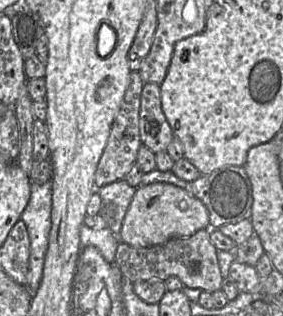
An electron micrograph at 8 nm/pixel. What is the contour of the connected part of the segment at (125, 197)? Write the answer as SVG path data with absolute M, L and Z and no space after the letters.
M123 179L98 188L96 192L100 195L103 206L112 206L112 218L107 227L118 236L136 188Z

